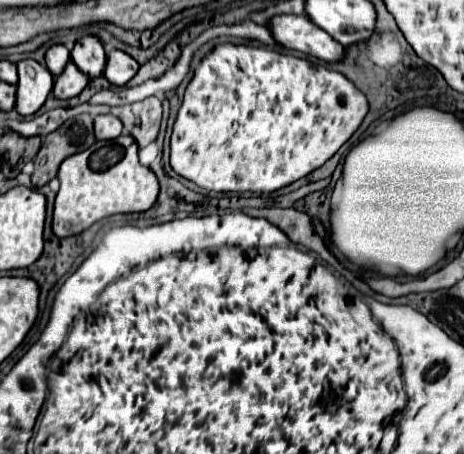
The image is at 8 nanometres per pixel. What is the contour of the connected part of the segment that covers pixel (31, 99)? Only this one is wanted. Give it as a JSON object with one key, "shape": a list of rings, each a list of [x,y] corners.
{"shape":[[[36,60],[18,62],[18,76],[20,80],[16,84],[16,110],[22,116],[32,116],[42,108],[48,94],[52,92],[54,78],[50,70]]]}

